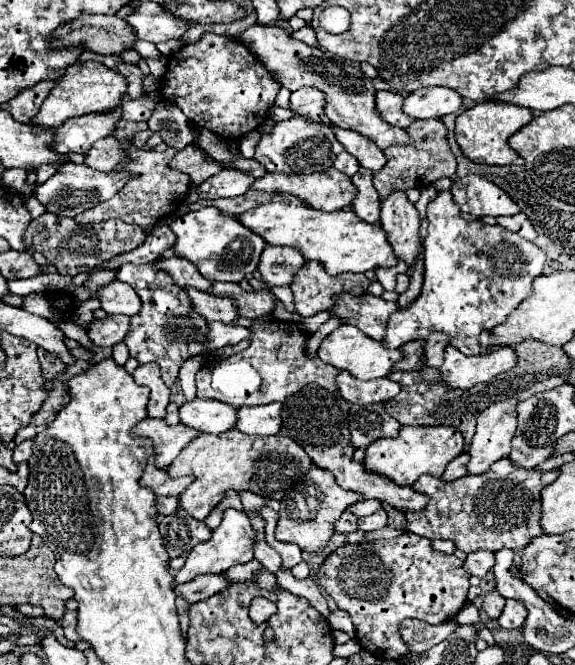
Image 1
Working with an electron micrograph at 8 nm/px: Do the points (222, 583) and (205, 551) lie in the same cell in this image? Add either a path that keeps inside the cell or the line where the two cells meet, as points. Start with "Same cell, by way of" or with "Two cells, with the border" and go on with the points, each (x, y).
Two cells, with the border (175, 585), (191, 582), (196, 576), (199, 575), (226, 573)

